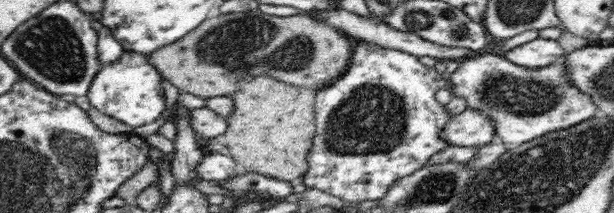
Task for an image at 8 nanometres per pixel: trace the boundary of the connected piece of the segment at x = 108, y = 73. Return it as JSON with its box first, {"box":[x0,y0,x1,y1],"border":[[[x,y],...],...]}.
{"box":[86,51,166,129],"border":[[[125,51],[116,63],[100,68],[86,96],[92,108],[133,129],[148,125],[160,118],[164,105],[166,105],[163,86],[162,76],[158,70],[154,69],[154,66],[148,64],[145,55]]]}

